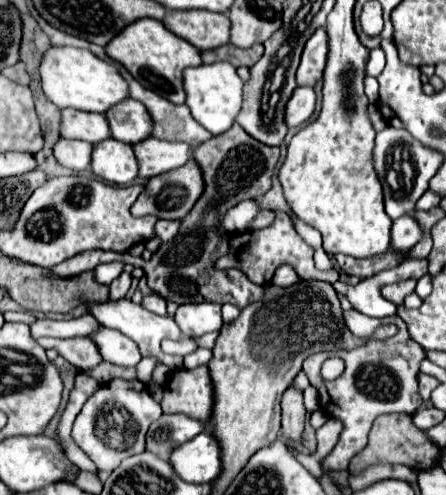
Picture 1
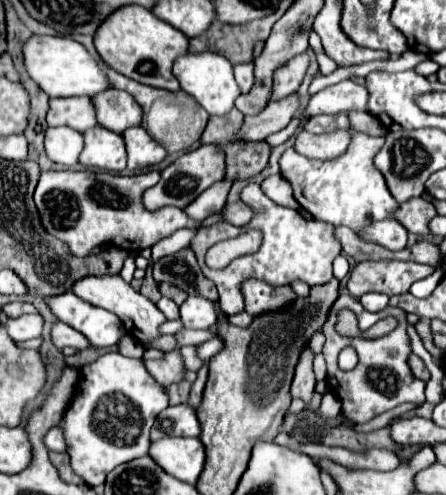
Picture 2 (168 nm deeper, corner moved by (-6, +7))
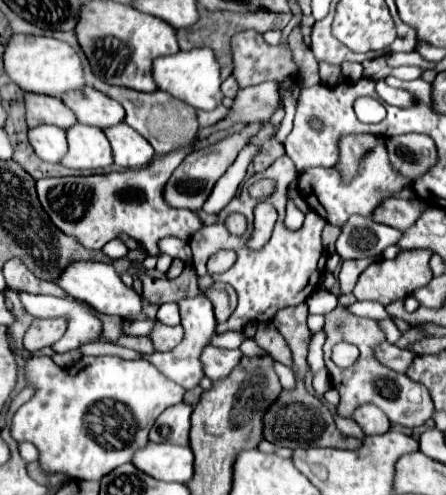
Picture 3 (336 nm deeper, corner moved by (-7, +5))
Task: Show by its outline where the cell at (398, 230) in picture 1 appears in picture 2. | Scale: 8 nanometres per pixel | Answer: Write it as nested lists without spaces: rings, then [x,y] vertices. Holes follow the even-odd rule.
[[[387,219],[387,221],[379,221],[371,225],[371,229],[367,229],[367,237],[363,239],[379,243],[391,251],[399,251],[399,249],[405,249],[407,235],[409,235],[407,229],[399,221]]]

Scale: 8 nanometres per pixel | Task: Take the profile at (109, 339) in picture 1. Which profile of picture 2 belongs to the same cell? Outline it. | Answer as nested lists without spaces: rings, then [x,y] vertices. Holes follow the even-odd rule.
[[[63,293],[45,301],[53,315],[59,317],[59,321],[83,333],[93,347],[113,347],[127,335],[123,323],[115,313],[89,305],[75,293]]]

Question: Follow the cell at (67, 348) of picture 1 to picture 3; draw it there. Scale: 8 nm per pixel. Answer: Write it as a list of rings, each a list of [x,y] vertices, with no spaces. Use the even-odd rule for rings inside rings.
[[[52,317],[52,319],[34,319],[28,331],[24,333],[24,349],[38,351],[42,347],[50,347],[56,343],[68,327],[66,317]]]

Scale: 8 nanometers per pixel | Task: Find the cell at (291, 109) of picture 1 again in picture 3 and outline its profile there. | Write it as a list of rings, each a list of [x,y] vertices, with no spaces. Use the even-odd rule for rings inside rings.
[[[250,123],[248,127],[242,129],[242,133],[230,135],[214,145],[208,145],[206,149],[198,149],[192,151],[182,163],[180,167],[172,173],[168,185],[166,185],[166,193],[164,197],[168,199],[168,203],[172,203],[172,207],[182,207],[182,209],[190,209],[190,211],[198,211],[202,209],[202,205],[206,203],[206,199],[212,193],[212,187],[216,185],[216,181],[226,173],[226,169],[234,163],[234,159],[238,157],[240,149],[248,143],[248,139],[252,135],[256,135],[262,129],[262,123]]]

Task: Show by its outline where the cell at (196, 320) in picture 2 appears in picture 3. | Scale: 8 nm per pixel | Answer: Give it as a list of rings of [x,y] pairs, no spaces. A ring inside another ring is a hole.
[[[196,295],[196,297],[190,297],[190,299],[180,299],[178,301],[178,307],[180,307],[182,327],[184,327],[184,339],[182,339],[182,343],[178,343],[178,346],[174,347],[172,351],[155,352],[150,353],[150,355],[142,355],[142,357],[148,359],[168,379],[176,381],[184,389],[194,389],[194,387],[200,385],[200,381],[204,377],[204,369],[202,369],[202,363],[200,363],[200,355],[202,355],[204,347],[210,345],[210,339],[212,339],[214,329],[216,329],[216,319],[214,319],[212,303],[204,295]]]

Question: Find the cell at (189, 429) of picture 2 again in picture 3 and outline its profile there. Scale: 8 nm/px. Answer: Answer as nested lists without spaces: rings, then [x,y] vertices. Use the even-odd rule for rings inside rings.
[[[178,403],[168,407],[150,429],[148,439],[154,443],[174,443],[174,445],[188,445],[188,431],[190,431],[190,413],[192,407],[186,403]]]

